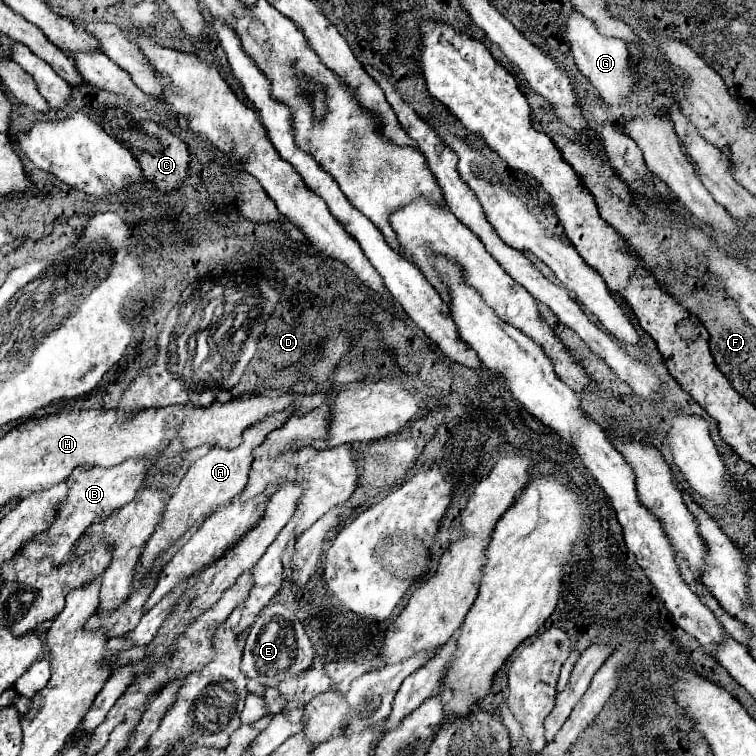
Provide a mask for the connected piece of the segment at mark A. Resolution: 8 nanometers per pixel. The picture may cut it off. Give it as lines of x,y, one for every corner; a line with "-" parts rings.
286,411
284,413
274,413
268,419
264,419
262,423
246,429
244,435
242,435
244,441
236,449
214,447
202,459
198,459
194,465
190,465
188,473
184,475
180,485
174,489
174,495
166,505
162,521
158,523
156,531
152,533
152,537
148,539
148,543
146,543
146,547
140,555
140,565
146,571
156,569
156,561
166,551
166,547
170,547
172,543
178,543
186,533
194,531
206,519
206,515
212,515
212,511
218,511
220,505
228,505
236,495
240,495
244,491
246,481
248,481
248,473
250,473
250,465
252,465
252,459
254,459
252,451
264,443
266,435
270,431
280,429
286,419
288,419

